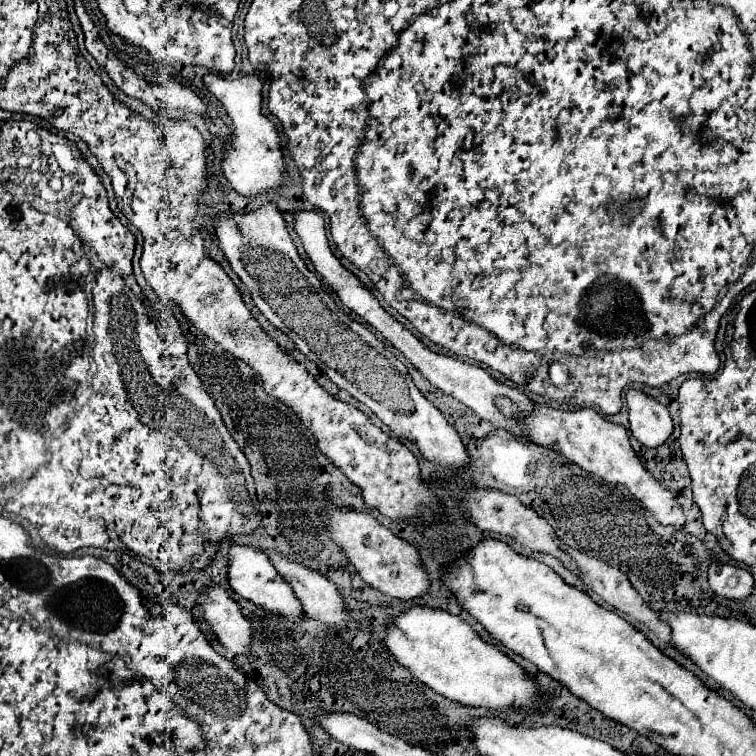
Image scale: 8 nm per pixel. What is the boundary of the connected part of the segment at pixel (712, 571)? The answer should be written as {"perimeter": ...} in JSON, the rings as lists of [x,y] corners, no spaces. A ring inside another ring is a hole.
{"perimeter":[[[713,563],[709,567],[709,585],[717,595],[725,599],[743,599],[751,593],[753,577],[745,569]]]}

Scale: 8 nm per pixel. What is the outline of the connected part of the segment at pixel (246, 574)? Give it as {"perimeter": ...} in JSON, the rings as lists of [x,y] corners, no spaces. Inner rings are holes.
{"perimeter":[[[231,543],[229,553],[227,553],[227,575],[229,575],[229,585],[231,589],[241,595],[243,599],[253,601],[255,605],[261,605],[263,609],[269,609],[273,613],[281,613],[287,617],[301,617],[303,609],[301,603],[295,599],[291,587],[283,581],[283,577],[277,573],[273,565],[269,565],[269,559],[263,551],[255,551],[253,547]]]}

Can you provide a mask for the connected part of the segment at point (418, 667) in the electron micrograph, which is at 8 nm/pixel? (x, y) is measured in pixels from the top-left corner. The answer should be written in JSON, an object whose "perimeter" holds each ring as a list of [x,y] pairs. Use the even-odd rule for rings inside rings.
{"perimeter":[[[413,605],[395,615],[385,631],[385,647],[389,647],[389,653],[393,653],[397,663],[405,665],[405,669],[409,669],[421,683],[451,701],[473,707],[505,709],[513,705],[531,707],[539,699],[537,685],[517,663],[485,643],[459,617],[453,617],[443,609]]]}

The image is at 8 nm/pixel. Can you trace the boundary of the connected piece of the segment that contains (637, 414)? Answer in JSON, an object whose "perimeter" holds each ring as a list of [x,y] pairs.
{"perimeter":[[[629,389],[625,399],[629,409],[631,435],[645,447],[663,445],[673,433],[673,419],[669,409],[657,399],[635,389]]]}

